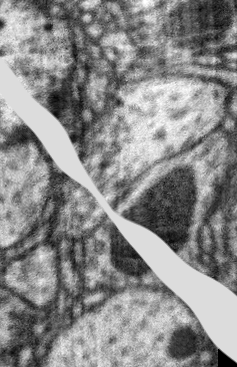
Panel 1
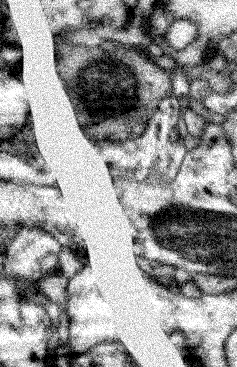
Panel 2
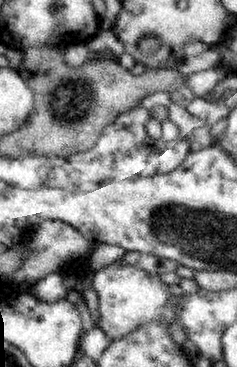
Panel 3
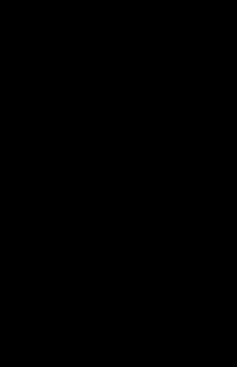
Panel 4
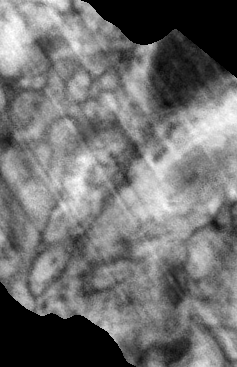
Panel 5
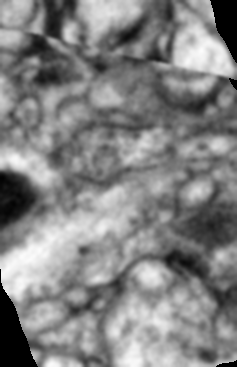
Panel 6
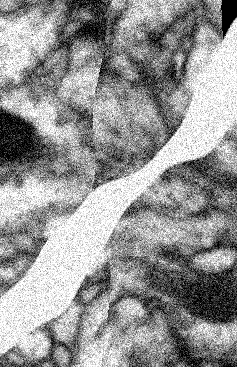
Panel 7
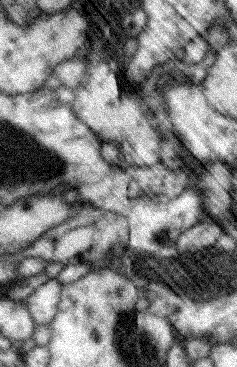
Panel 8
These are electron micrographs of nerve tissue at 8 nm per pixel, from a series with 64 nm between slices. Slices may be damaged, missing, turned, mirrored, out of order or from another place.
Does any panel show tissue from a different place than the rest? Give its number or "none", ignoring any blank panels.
1

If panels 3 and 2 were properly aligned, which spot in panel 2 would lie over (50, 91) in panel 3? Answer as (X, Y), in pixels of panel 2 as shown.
(84, 80)

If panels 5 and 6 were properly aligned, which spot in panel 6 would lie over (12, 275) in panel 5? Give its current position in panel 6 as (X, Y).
(229, 113)

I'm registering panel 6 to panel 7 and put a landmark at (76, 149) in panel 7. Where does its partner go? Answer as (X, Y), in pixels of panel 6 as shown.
(81, 187)

